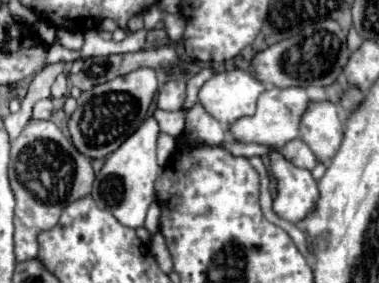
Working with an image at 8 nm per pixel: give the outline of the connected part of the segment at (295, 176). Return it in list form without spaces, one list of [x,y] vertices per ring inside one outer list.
[[[271,151],[269,157],[271,175],[279,181],[277,183],[279,193],[273,199],[273,211],[291,223],[299,223],[311,211],[315,211],[315,205],[319,201],[317,181],[311,177],[307,169],[295,167],[287,159],[283,159],[277,151]]]

